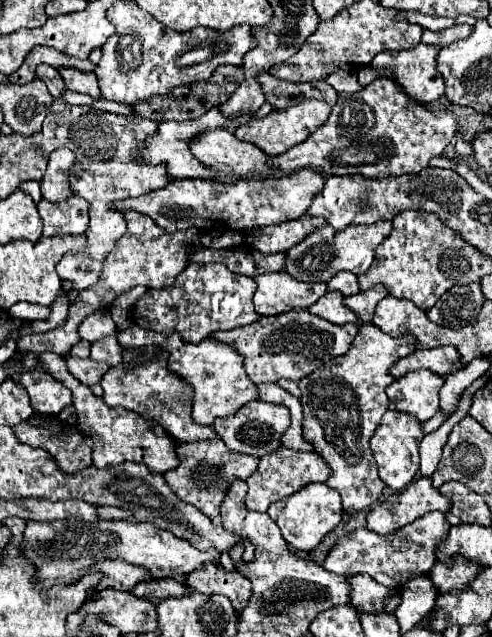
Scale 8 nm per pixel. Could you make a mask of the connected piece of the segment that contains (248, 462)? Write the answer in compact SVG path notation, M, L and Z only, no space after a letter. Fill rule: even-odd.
M216 437L216 441L212 441L212 445L208 445L208 441L196 441L196 443L178 443L178 457L180 457L180 465L168 473L164 473L170 489L186 503L196 505L196 509L200 509L206 517L216 517L220 513L220 501L224 499L224 493L228 491L228 485L232 483L232 477L244 477L248 479L256 467L258 467L258 459L252 455L228 455L228 447L220 441L220 437Z

